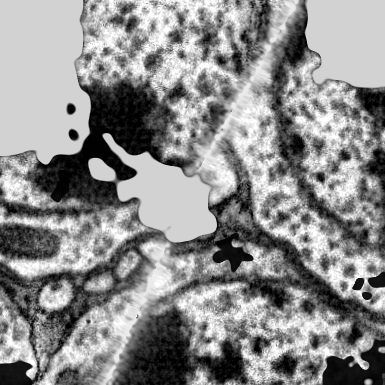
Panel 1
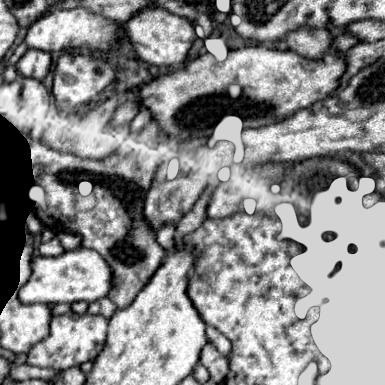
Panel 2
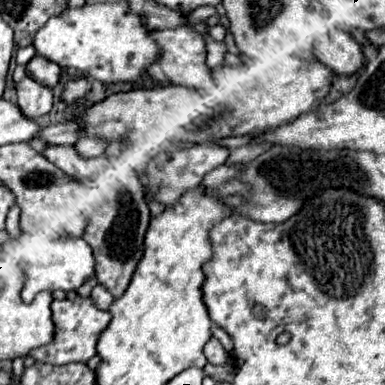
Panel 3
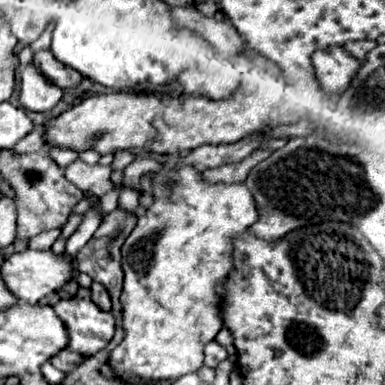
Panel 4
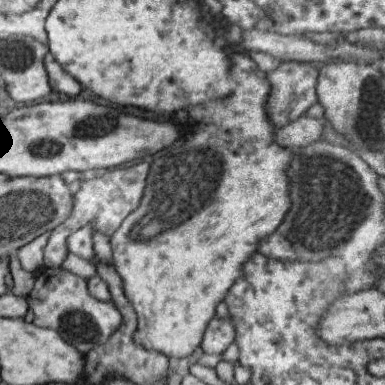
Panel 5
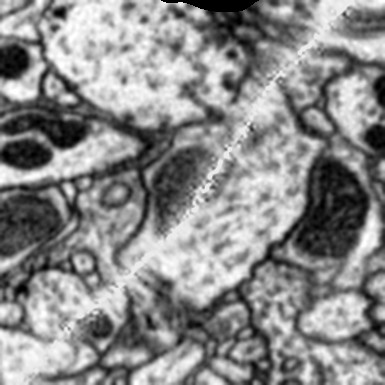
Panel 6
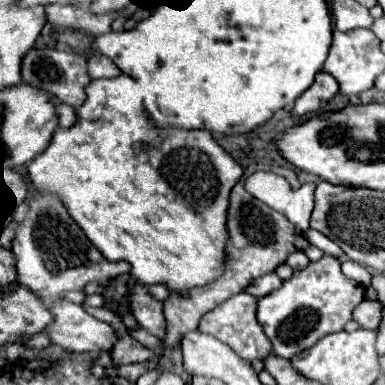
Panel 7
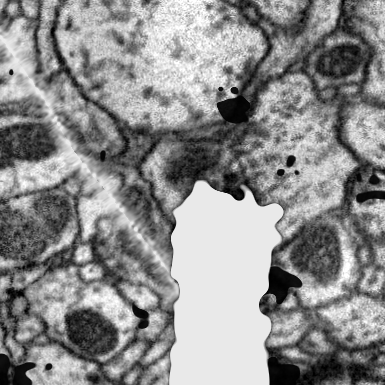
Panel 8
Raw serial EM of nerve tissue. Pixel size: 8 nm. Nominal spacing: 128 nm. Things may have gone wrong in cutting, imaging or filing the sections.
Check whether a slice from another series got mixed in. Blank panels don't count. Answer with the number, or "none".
1

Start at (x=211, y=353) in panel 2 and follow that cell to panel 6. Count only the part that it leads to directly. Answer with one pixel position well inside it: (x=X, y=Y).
(x=230, y=319)

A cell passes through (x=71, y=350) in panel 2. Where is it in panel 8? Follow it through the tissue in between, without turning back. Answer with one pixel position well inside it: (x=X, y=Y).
(x=90, y=319)

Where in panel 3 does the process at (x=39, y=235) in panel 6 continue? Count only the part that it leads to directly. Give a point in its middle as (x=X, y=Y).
(x=116, y=205)

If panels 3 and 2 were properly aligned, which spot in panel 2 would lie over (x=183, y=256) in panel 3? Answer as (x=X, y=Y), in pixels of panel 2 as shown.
(x=184, y=264)

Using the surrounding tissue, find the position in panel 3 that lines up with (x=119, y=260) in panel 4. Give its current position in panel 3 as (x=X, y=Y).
(x=120, y=253)

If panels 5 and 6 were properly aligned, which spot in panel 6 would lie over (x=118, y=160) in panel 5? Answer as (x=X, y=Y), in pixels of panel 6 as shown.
(x=113, y=165)

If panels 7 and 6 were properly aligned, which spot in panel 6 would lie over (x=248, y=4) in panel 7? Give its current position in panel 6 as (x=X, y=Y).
(x=131, y=9)

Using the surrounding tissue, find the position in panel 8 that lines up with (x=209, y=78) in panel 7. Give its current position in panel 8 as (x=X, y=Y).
(x=171, y=71)

